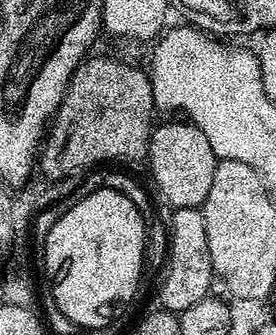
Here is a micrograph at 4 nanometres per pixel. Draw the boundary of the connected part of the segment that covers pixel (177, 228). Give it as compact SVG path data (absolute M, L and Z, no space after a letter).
M181 208L172 213L171 218L171 255L167 258L167 275L163 278L163 287L159 290L159 303L168 312L178 312L197 300L211 294L211 280L215 269L209 260L209 240L205 237L205 220L199 208Z

